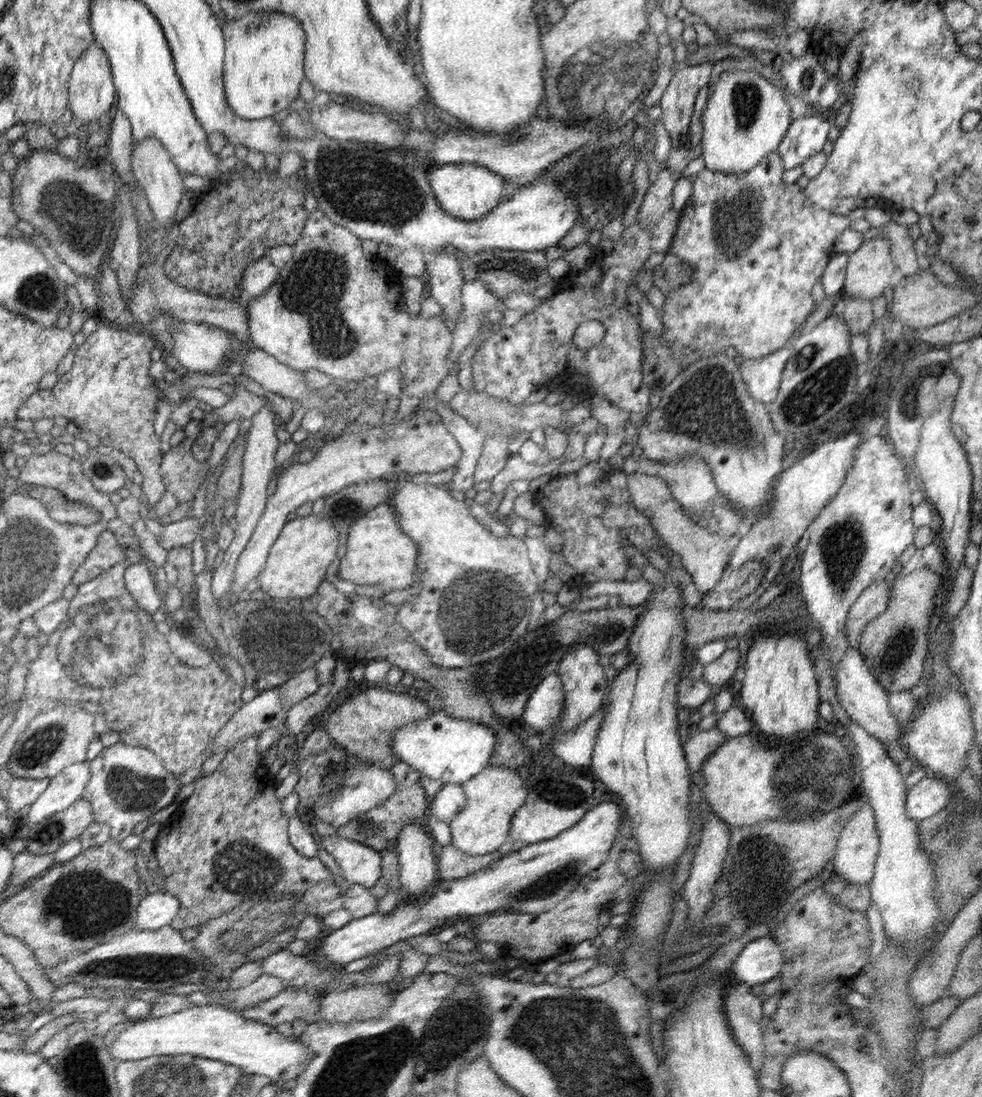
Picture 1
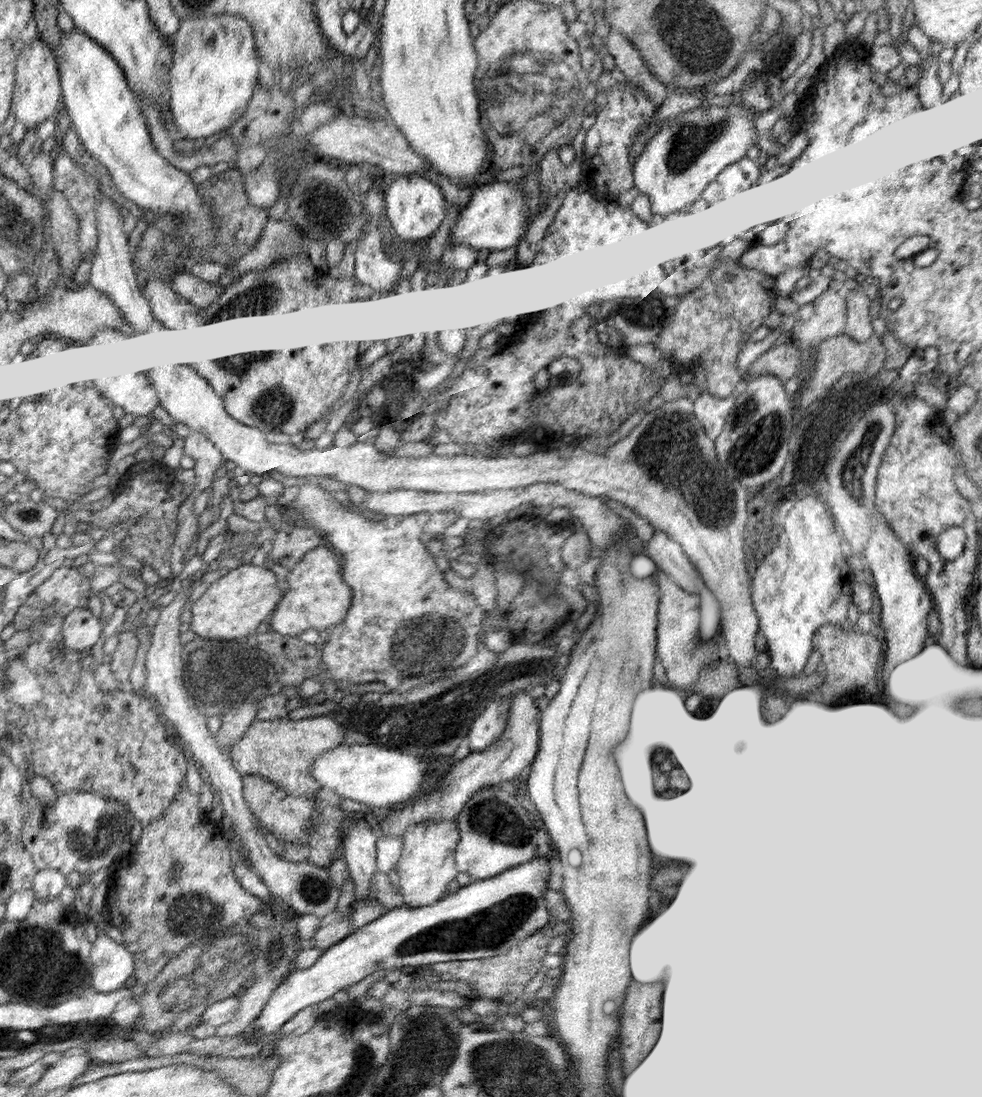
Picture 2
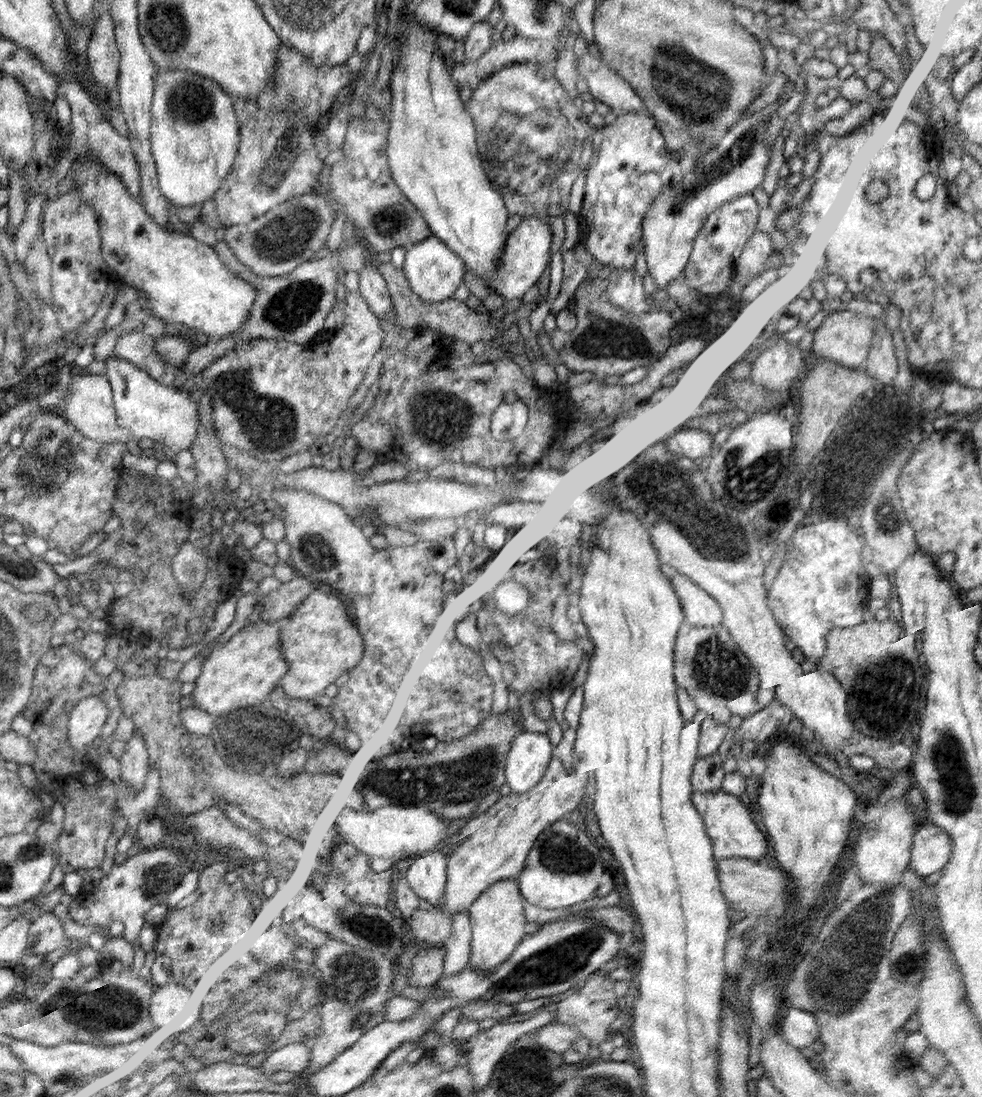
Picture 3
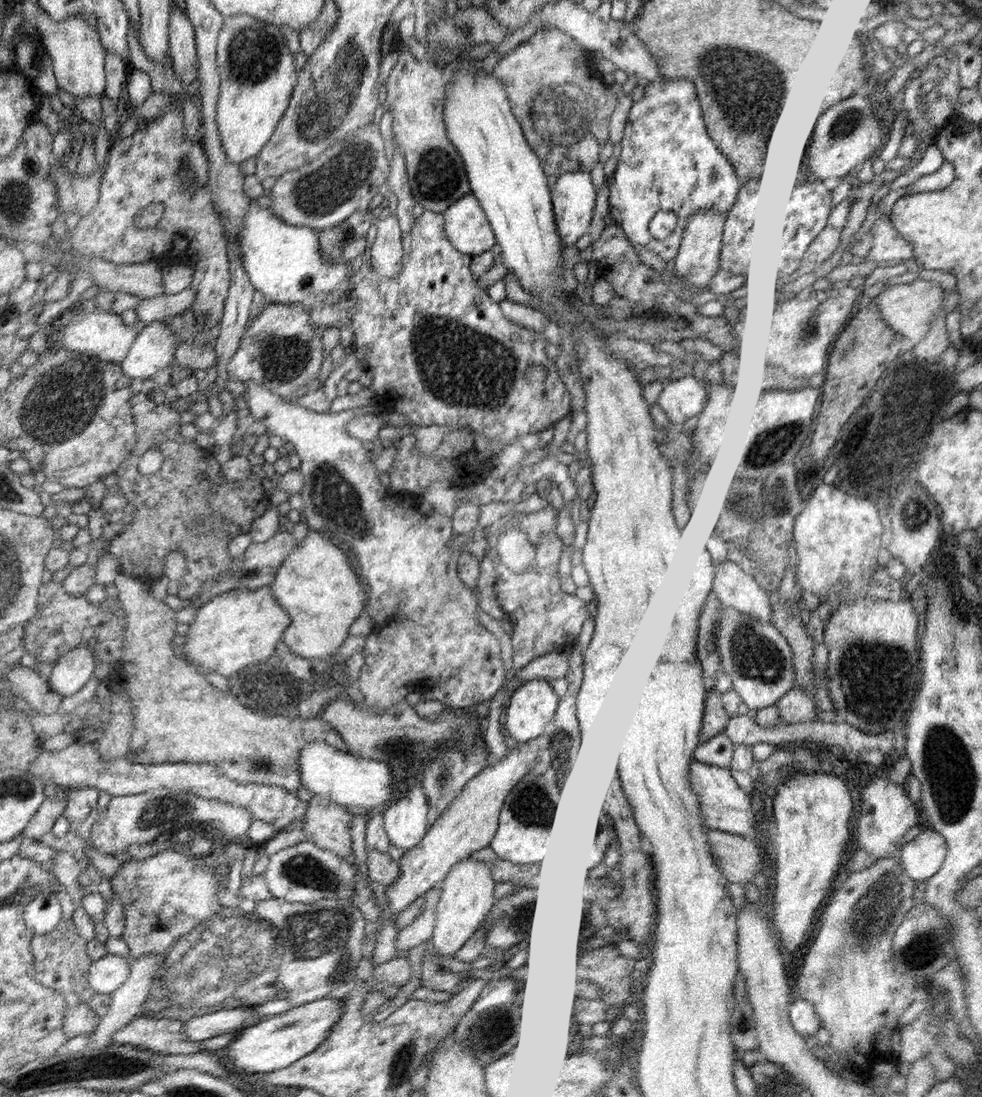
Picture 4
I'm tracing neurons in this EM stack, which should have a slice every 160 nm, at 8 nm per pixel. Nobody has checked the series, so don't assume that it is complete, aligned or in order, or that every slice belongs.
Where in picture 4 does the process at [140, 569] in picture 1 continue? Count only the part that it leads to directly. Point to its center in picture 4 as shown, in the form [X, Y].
[69, 674]

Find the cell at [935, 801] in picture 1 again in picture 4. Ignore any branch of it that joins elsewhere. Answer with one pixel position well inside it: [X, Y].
[921, 858]

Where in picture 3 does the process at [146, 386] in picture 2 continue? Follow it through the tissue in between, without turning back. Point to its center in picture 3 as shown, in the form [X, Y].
[89, 406]

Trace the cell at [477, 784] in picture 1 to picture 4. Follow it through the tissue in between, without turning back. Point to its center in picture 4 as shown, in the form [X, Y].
[467, 896]

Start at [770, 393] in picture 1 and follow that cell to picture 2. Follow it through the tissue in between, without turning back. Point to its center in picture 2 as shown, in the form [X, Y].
[712, 414]

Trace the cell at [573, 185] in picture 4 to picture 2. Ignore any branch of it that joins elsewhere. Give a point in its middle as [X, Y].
[495, 220]

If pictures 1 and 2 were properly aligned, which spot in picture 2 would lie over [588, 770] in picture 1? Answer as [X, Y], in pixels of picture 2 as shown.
[530, 809]

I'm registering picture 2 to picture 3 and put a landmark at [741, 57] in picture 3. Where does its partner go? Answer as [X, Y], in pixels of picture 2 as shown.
[755, 22]

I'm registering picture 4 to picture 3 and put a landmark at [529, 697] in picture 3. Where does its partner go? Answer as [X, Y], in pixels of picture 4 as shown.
[531, 651]

